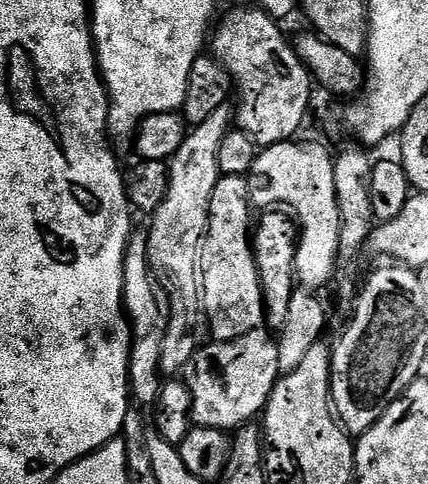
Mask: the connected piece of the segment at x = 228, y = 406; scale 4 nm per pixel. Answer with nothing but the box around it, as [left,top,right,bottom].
[186,327,282,430]

